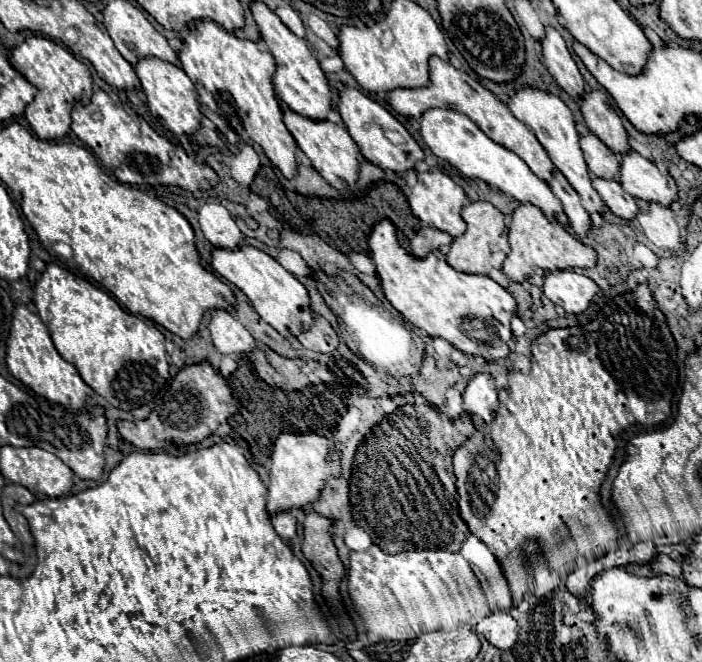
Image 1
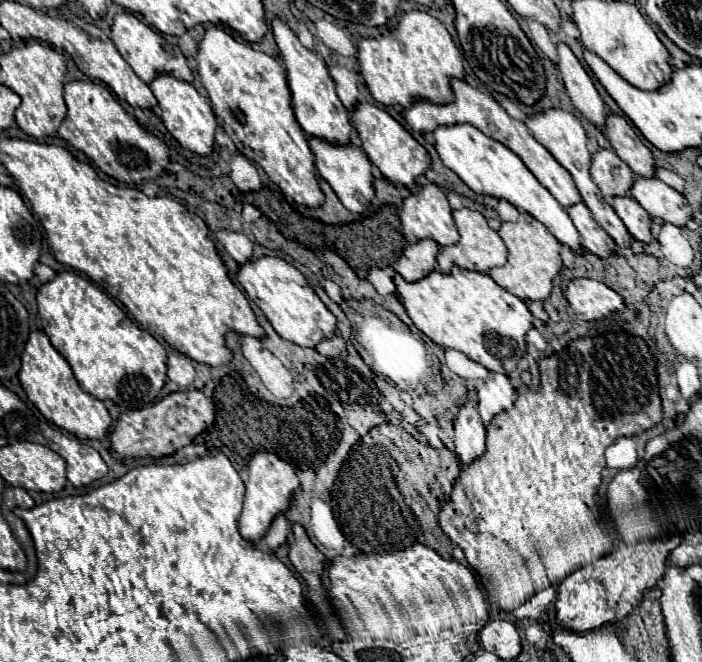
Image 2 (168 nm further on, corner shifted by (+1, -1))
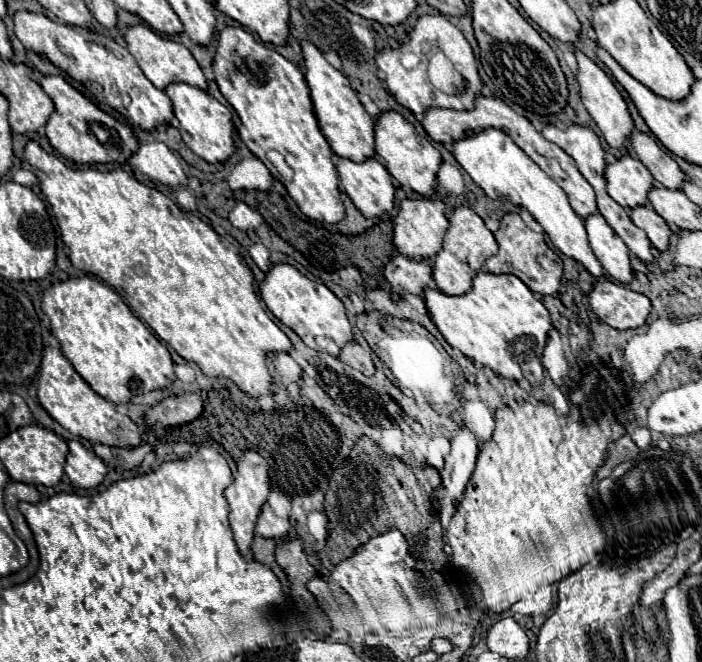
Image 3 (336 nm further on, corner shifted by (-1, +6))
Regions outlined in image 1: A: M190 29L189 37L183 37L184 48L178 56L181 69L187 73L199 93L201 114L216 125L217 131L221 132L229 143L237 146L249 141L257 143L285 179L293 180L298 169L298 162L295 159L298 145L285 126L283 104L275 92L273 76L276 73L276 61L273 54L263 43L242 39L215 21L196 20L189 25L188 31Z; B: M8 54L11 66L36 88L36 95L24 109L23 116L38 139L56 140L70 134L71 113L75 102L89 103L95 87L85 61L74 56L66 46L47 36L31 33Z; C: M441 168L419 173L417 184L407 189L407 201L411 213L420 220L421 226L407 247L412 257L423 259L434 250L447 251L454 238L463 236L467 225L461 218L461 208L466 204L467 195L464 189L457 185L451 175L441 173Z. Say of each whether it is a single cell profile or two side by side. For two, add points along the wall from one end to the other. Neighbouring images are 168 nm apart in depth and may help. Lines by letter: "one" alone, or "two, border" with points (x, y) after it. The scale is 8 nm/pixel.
A: one
B: one
C: two, border (422, 224), (425, 223), (433, 228), (443, 230), (454, 237)

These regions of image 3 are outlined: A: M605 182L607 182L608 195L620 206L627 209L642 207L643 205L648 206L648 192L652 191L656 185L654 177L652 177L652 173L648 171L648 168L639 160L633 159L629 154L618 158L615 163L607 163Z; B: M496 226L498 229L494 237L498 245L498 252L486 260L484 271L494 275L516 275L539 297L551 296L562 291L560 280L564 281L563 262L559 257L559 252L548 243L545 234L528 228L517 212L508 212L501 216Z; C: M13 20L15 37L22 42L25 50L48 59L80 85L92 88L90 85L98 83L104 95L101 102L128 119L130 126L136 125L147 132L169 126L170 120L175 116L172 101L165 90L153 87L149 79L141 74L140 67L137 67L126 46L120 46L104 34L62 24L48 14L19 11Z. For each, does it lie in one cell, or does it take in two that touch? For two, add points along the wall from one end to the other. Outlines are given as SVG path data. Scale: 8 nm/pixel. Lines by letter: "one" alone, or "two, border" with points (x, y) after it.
A: one
B: one
C: one

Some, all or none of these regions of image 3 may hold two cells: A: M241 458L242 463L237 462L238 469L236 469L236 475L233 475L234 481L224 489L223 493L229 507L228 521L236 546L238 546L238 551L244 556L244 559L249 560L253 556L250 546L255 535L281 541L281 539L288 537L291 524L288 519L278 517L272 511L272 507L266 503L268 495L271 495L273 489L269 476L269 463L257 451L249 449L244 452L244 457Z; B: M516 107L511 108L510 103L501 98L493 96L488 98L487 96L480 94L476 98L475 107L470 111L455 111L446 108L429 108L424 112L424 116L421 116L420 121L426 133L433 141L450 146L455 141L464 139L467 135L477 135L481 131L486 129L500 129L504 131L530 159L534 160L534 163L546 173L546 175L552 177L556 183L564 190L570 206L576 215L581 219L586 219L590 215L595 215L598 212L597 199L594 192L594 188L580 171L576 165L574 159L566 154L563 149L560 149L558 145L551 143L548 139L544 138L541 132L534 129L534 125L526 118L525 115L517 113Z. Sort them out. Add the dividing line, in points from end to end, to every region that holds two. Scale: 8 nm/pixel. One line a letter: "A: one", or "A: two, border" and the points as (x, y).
A: two, border (265, 502), (261, 506), (255, 521), (253, 528), (255, 534)
B: one

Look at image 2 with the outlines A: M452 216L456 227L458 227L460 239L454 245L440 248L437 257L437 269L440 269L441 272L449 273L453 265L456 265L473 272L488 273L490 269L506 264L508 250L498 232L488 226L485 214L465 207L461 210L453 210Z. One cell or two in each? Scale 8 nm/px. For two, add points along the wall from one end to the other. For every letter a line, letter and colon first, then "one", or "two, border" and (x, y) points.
A: one

